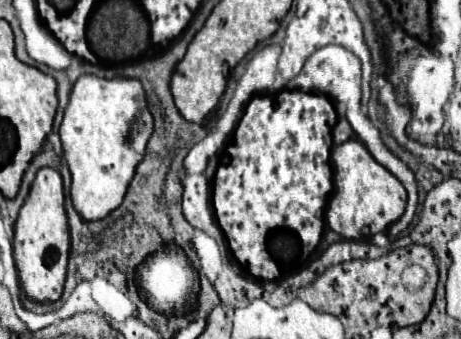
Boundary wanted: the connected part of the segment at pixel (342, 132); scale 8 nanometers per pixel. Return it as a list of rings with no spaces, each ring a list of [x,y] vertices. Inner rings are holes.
[[[339,118],[337,126],[333,128],[333,144],[339,146],[339,144],[347,142],[349,138],[353,138],[353,128],[351,128],[351,124],[345,118]]]

